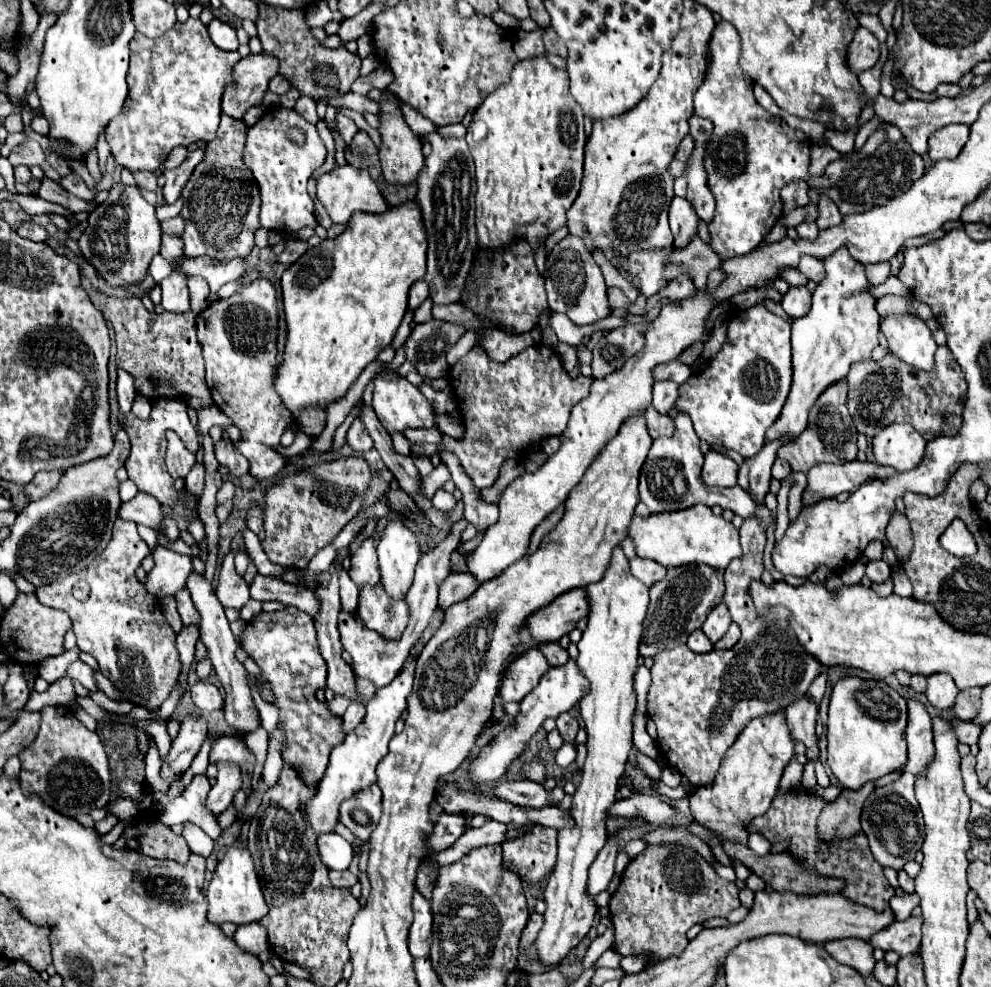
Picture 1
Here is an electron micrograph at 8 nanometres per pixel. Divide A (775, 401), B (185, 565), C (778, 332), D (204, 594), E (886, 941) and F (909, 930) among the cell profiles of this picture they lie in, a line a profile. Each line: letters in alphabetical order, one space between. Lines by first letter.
A C
B
D
E F

